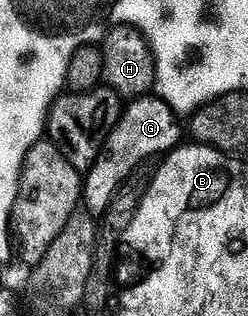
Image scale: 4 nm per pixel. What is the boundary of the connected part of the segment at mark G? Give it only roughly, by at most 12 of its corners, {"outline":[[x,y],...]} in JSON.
{"outline":[[159,96],[131,99],[92,167],[93,215],[147,158],[181,145],[182,122]]}

